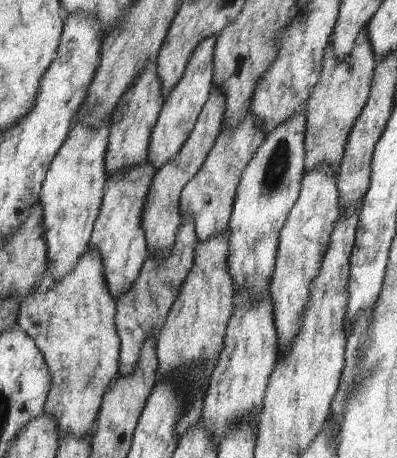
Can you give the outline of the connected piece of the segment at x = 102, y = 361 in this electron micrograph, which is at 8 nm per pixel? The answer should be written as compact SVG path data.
M89 250L79 262L77 266L71 270L71 274L67 274L61 282L55 278L55 272L48 268L43 274L43 280L39 282L39 286L35 290L31 290L31 294L23 300L20 306L20 315L18 316L18 326L25 332L29 333L29 336L36 340L37 346L44 353L45 360L48 361L49 372L51 372L52 377L52 387L49 391L48 400L44 406L44 413L49 414L55 418L55 422L59 424L59 436L63 434L73 434L77 438L83 438L85 434L96 434L97 421L99 420L99 415L101 414L101 407L103 404L103 399L105 394L109 392L109 388L117 382L117 378L120 375L120 336L117 332L117 309L116 300L111 296L109 288L107 288L107 280L105 280L105 264L101 260L101 254L97 250Z

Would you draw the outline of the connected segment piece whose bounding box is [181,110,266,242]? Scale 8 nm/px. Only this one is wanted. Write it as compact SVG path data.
M248 110L243 120L235 128L222 128L217 135L211 150L205 157L204 164L197 174L189 180L182 192L182 216L189 216L197 238L201 242L211 236L219 236L228 229L228 219L232 216L232 206L235 202L236 188L240 184L241 172L263 144L266 134L257 128L255 116Z

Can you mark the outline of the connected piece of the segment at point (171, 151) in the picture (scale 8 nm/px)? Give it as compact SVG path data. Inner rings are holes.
M213 36L197 44L196 50L189 56L189 64L181 82L171 90L171 94L164 102L149 144L148 161L155 166L156 171L161 170L163 166L167 166L171 160L179 156L185 142L189 140L189 135L192 134L192 128L200 116L200 110L208 100L209 91L212 90L212 76L215 74L215 46L216 38Z

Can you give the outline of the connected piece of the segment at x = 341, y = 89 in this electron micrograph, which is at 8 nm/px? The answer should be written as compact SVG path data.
M365 29L357 34L351 52L343 60L335 58L331 44L327 43L325 46L319 78L309 91L306 102L303 136L304 172L311 170L317 164L327 164L337 174L349 131L369 96L371 75L376 61L367 42Z

